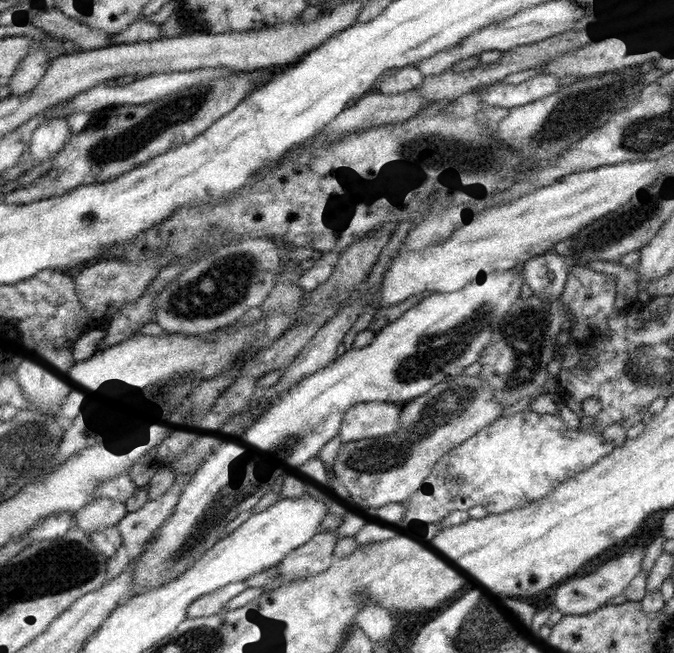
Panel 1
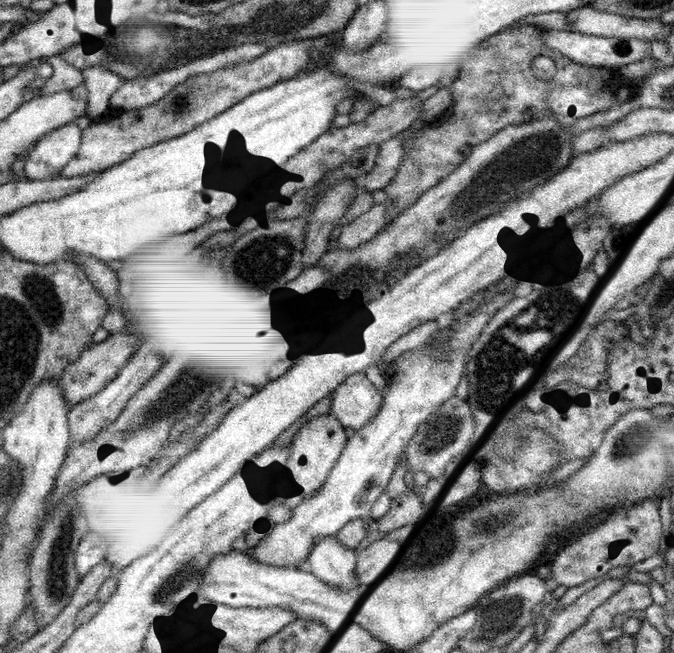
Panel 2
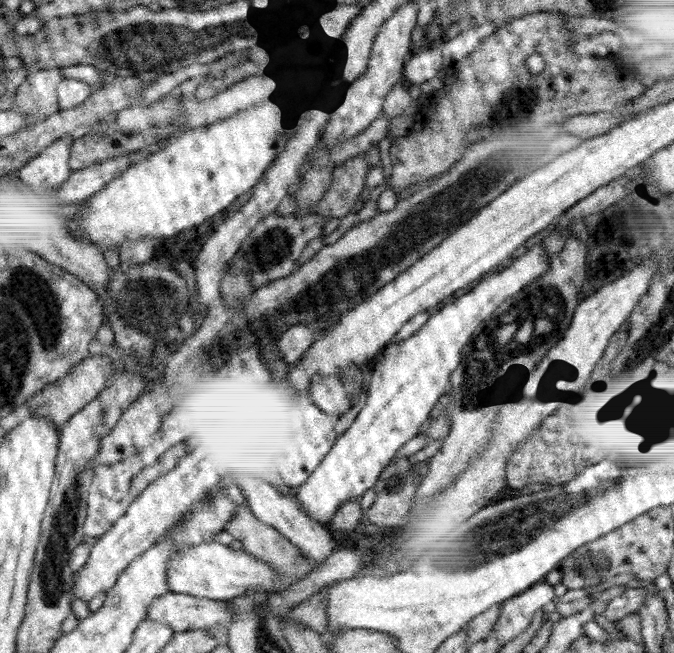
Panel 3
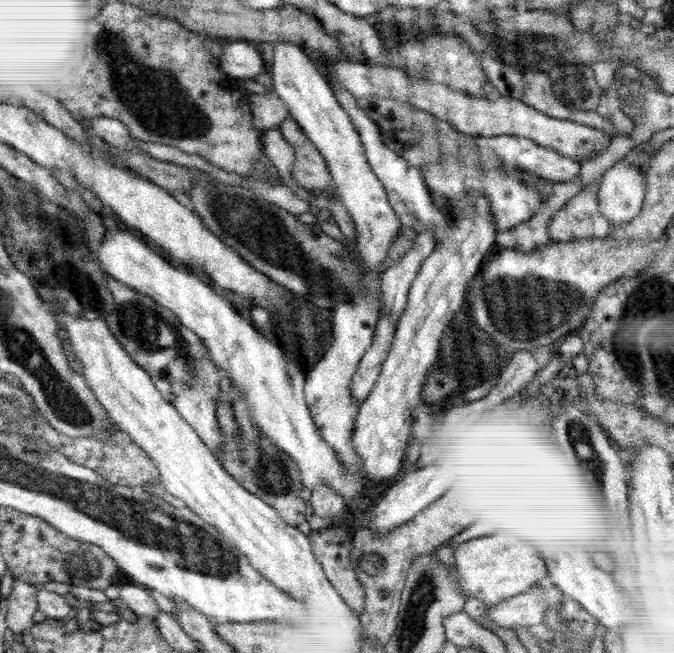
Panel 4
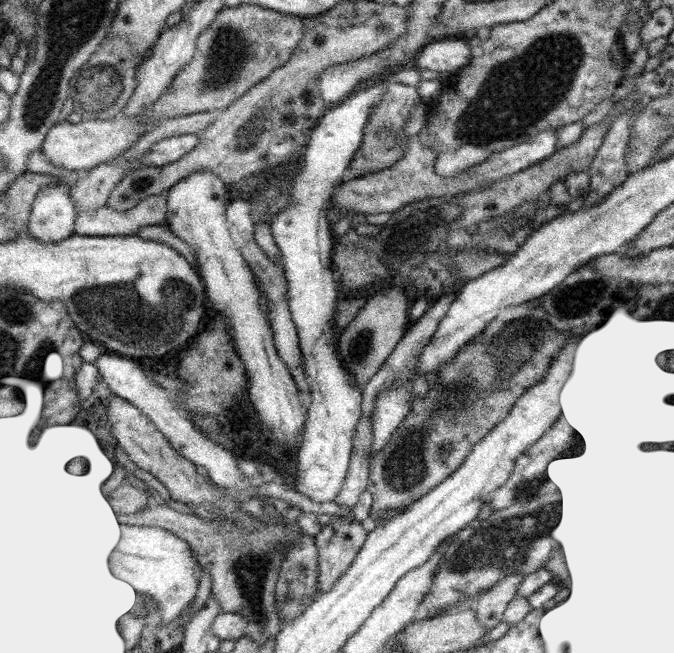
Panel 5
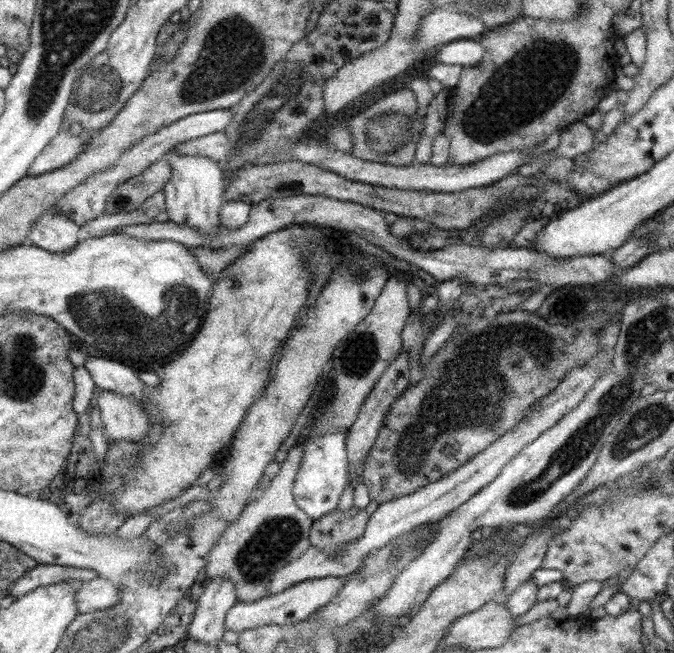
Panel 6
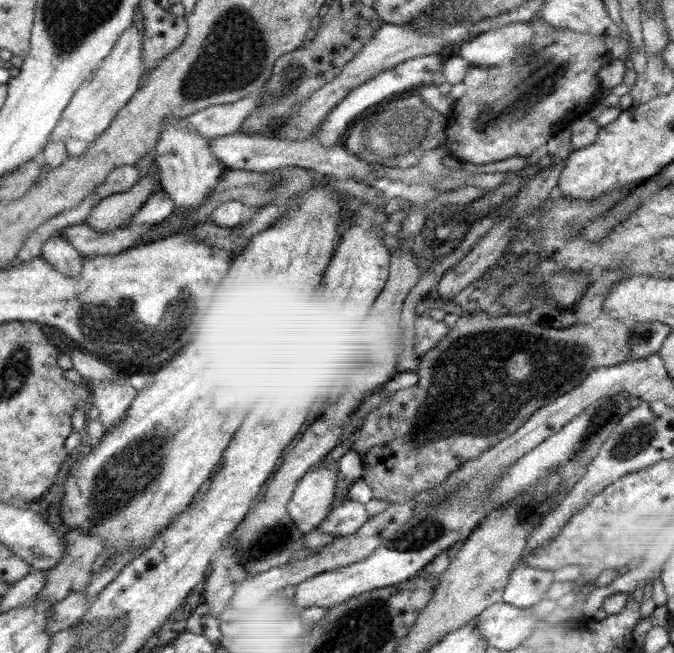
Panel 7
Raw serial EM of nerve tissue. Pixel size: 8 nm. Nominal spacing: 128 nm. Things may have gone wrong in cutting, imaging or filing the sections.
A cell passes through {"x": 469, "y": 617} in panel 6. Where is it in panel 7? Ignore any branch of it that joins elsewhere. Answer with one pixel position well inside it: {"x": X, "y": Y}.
{"x": 503, "y": 627}

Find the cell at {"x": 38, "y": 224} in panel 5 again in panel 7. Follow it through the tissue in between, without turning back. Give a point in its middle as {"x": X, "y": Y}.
{"x": 59, "y": 252}

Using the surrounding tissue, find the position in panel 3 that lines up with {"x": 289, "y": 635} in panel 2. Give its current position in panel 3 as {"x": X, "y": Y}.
{"x": 276, "y": 626}

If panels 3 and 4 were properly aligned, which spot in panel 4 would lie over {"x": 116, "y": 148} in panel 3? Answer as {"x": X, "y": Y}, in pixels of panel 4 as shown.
{"x": 557, "y": 148}

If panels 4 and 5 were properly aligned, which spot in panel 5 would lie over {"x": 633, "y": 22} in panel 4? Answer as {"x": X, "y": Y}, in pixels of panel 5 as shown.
{"x": 40, "y": 22}

